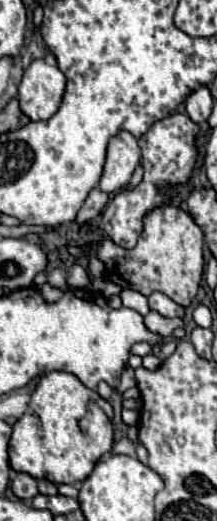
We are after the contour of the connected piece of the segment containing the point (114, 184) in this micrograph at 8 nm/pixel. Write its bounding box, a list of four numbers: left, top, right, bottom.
[100,130,142,194]

